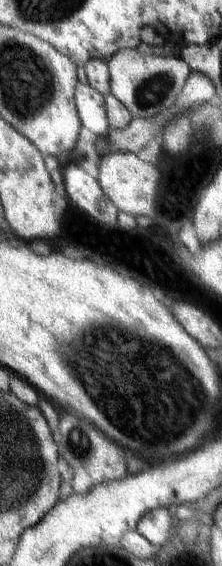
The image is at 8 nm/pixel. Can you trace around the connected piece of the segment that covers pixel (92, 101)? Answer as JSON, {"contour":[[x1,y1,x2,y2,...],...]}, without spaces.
{"contour":[[76,84,74,92,77,114,80,123,99,137,107,137,110,132,104,98,89,84]]}

